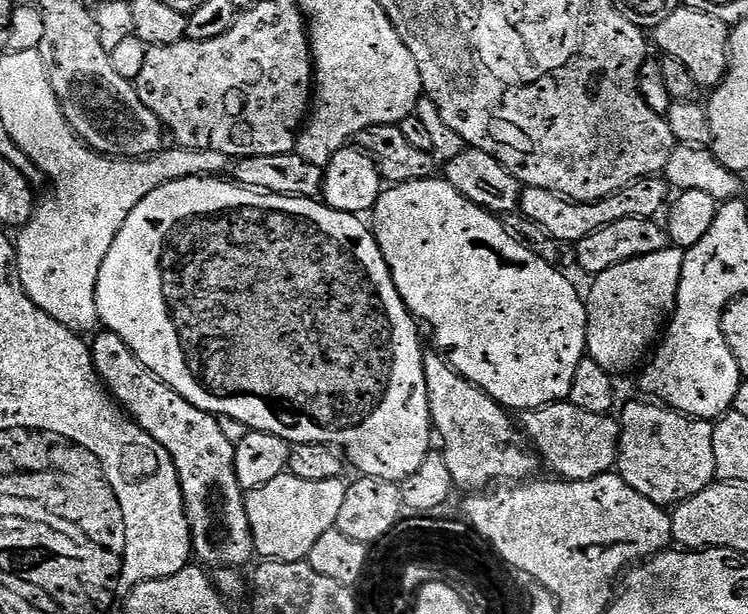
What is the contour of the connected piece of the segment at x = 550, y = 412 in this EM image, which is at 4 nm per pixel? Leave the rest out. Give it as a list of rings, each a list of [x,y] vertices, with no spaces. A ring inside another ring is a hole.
[[[570,402],[547,404],[544,408],[534,408],[522,416],[522,431],[536,450],[537,457],[553,468],[561,480],[593,480],[613,471],[620,453],[620,422],[612,414],[590,414]]]

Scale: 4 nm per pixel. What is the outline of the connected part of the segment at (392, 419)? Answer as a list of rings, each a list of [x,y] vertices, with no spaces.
[[[191,176],[190,178],[175,180],[169,184],[158,186],[158,190],[146,194],[146,198],[142,198],[142,202],[138,202],[138,206],[134,206],[134,210],[130,210],[130,218],[126,218],[122,230],[118,230],[118,234],[114,238],[114,246],[110,246],[110,254],[106,254],[106,262],[102,262],[102,270],[98,270],[96,305],[98,306],[99,323],[104,324],[103,327],[107,331],[118,334],[118,338],[122,338],[122,342],[126,342],[126,346],[130,346],[132,353],[159,380],[169,384],[178,394],[182,394],[182,398],[190,401],[195,408],[201,408],[203,412],[211,412],[215,417],[229,416],[230,418],[238,418],[238,422],[245,424],[249,430],[269,432],[275,436],[281,436],[288,441],[289,445],[301,444],[302,442],[330,442],[334,446],[344,449],[347,463],[351,467],[353,464],[360,476],[373,476],[374,478],[397,482],[405,481],[408,476],[412,476],[422,466],[423,460],[427,458],[434,444],[434,429],[430,418],[430,406],[426,394],[426,374],[424,373],[425,349],[420,348],[420,332],[416,329],[418,327],[417,321],[402,302],[402,298],[394,286],[392,275],[386,266],[386,258],[382,258],[382,250],[376,245],[373,229],[369,225],[367,228],[360,221],[363,219],[359,215],[351,212],[339,212],[331,208],[329,204],[323,203],[316,198],[307,200],[301,196],[274,196],[271,192],[241,188],[239,184],[225,180],[216,176]]]

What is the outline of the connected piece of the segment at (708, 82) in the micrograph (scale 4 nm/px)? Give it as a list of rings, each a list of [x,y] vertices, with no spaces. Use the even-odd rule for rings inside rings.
[[[681,7],[666,18],[654,29],[654,44],[661,48],[661,53],[670,58],[678,58],[686,70],[690,70],[690,78],[704,90],[719,88],[728,72],[730,55],[730,25],[722,18],[714,18],[714,14],[699,12],[697,8]]]

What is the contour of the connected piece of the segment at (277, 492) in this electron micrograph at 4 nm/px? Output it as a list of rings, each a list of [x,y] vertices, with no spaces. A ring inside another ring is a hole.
[[[285,474],[247,493],[244,505],[250,518],[256,552],[264,555],[265,561],[303,561],[310,554],[310,546],[314,546],[314,542],[318,542],[326,530],[336,527],[345,487],[343,479],[306,482],[306,478]]]

